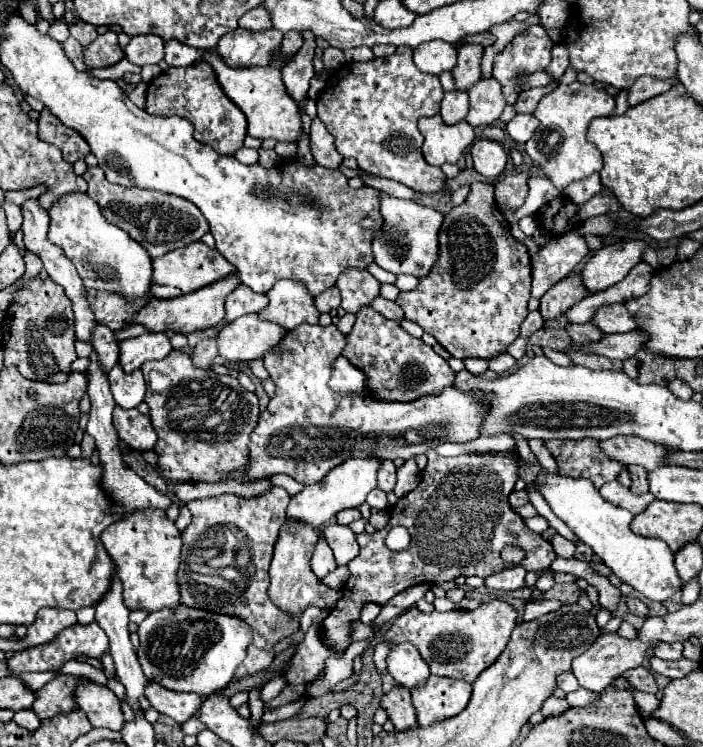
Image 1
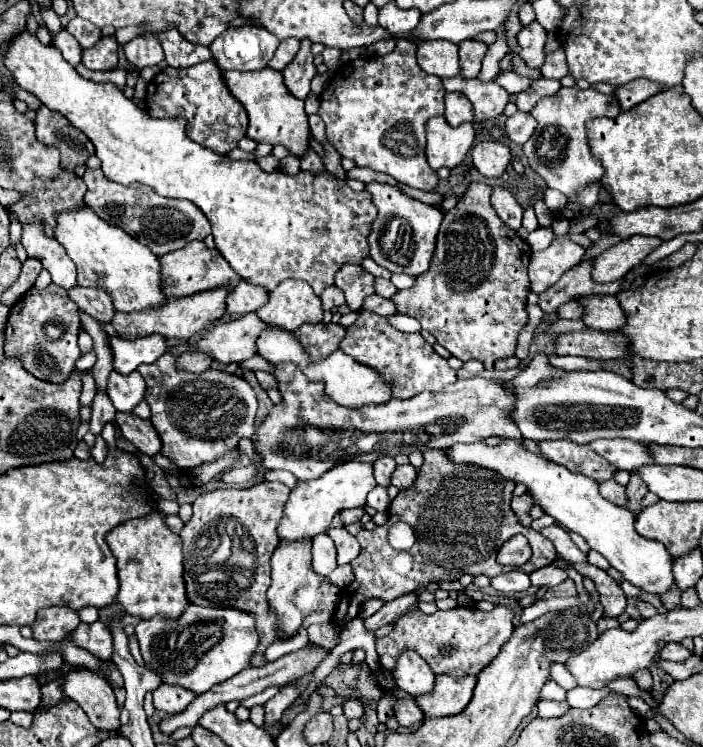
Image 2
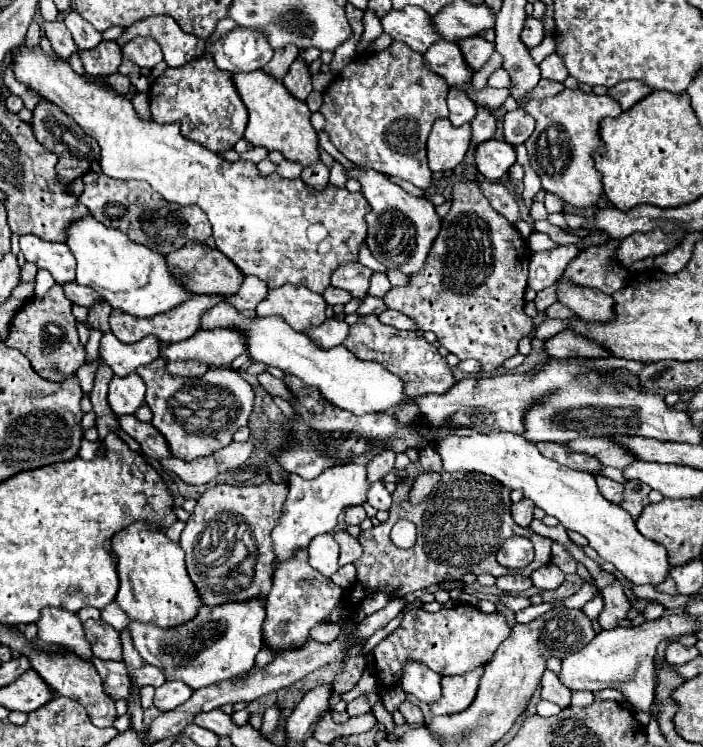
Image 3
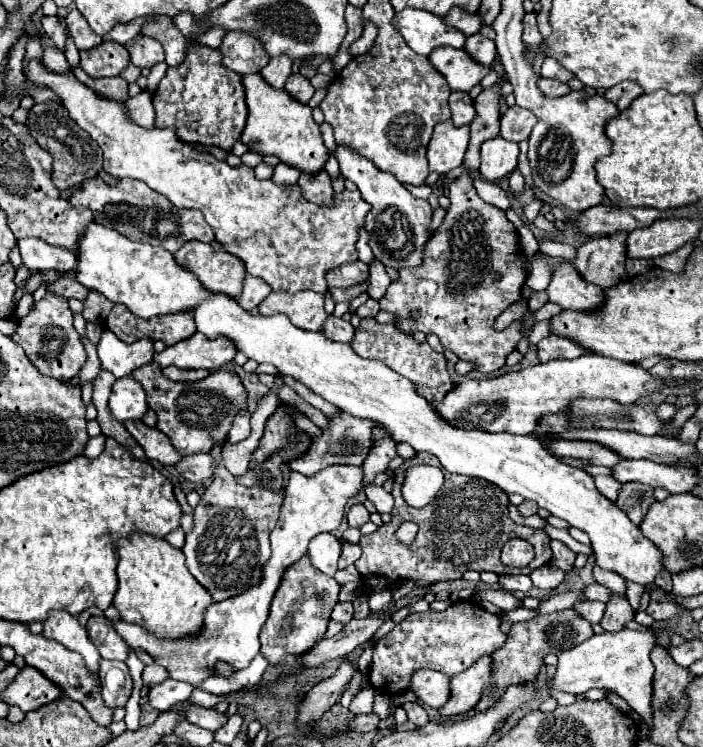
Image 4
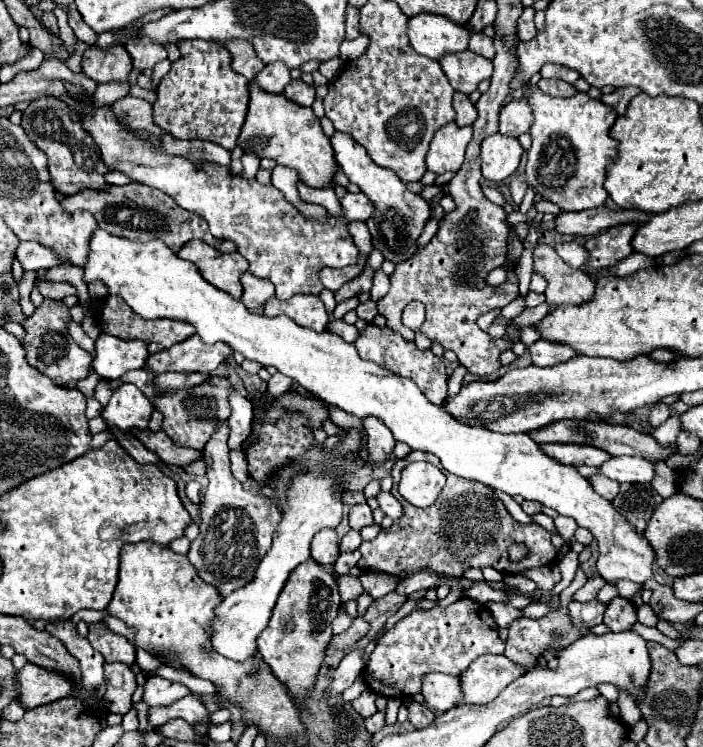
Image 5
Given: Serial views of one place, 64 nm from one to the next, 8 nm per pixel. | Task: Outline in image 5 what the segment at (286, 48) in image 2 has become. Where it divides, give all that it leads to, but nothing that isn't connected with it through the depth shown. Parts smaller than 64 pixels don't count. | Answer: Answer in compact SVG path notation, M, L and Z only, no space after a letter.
M272 62L266 64L266 68L256 76L256 82L260 88L264 88L270 94L282 94L284 86L290 82L290 70L284 62Z

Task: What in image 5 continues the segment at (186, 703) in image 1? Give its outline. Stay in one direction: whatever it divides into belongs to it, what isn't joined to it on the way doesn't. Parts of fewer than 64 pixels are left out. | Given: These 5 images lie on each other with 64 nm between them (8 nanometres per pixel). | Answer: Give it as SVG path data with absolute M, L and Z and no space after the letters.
M148 678L144 684L144 702L150 706L170 706L176 700L188 696L190 690L180 682L170 682L164 678Z

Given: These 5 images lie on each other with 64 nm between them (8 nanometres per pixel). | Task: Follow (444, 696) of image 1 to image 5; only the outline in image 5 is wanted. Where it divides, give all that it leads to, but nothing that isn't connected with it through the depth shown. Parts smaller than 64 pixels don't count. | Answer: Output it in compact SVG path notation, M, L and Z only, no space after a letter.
M484 654L476 658L468 666L468 672L460 676L460 704L488 704L522 674L524 670L516 668L516 664L502 654Z

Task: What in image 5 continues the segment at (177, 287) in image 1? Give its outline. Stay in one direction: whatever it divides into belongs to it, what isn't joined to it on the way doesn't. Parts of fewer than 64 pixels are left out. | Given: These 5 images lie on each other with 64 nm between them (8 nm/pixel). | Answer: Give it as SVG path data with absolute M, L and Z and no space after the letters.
M190 240L182 246L178 258L192 262L200 270L204 280L210 282L214 288L228 292L236 300L242 296L240 276L248 270L248 262L238 252L222 254L202 240Z

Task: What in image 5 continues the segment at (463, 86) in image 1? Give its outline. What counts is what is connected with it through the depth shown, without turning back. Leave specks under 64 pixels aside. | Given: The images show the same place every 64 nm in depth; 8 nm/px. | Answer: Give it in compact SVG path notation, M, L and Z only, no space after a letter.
M474 32L474 34L470 36L468 50L472 50L474 54L480 54L480 56L492 60L492 56L494 56L494 42L492 42L492 38L484 36L482 32Z

